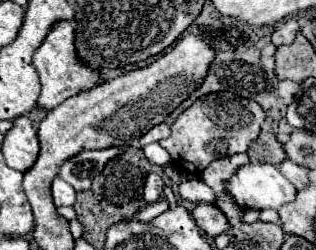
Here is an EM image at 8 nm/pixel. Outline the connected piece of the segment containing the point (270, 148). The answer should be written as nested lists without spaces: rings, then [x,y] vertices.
[[[265,131],[249,145],[247,155],[251,163],[269,163],[269,165],[279,165],[287,157],[283,145],[275,139],[275,135]]]

